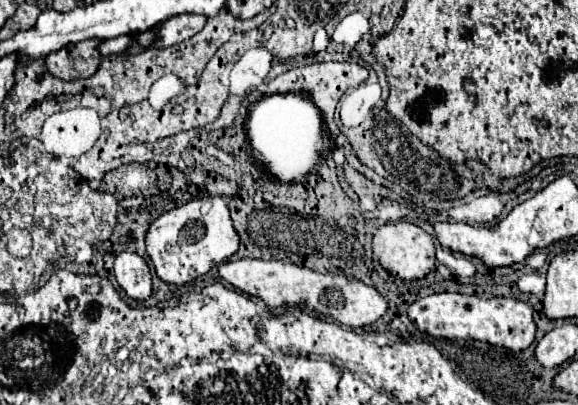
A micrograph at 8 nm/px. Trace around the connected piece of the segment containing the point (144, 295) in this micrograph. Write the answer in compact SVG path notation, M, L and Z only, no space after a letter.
M122 252L116 256L114 276L128 298L138 302L146 302L150 298L150 268L136 252Z

